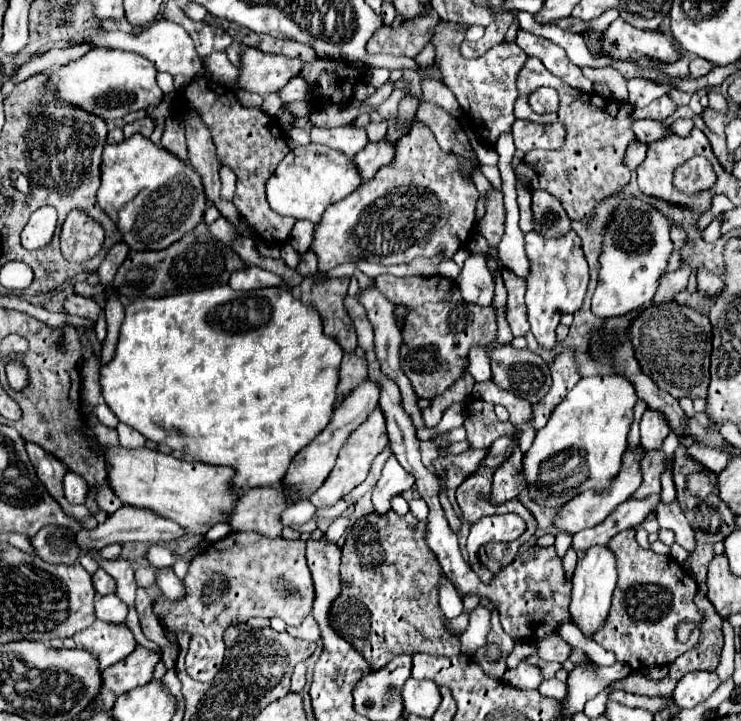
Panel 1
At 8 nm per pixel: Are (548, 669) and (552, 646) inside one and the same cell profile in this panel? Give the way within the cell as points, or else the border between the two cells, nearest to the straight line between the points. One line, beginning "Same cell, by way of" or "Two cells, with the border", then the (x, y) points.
Two cells, with the border (537, 655), (542, 660), (545, 660), (547, 662), (557, 662), (557, 664), (561, 664)

